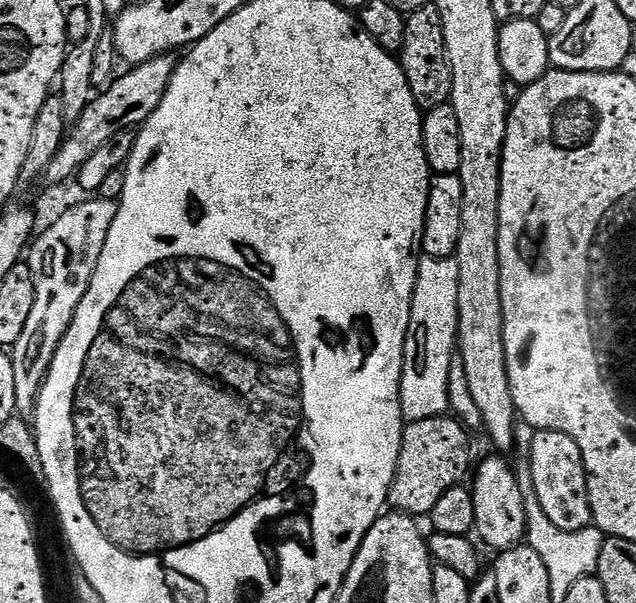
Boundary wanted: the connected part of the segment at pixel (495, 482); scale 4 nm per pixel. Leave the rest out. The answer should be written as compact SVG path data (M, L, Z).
M492 454L474 468L470 480L474 498L474 518L476 519L475 535L480 535L495 550L514 548L525 539L528 519L526 518L526 492L518 486L516 474L511 463L503 460L503 455Z

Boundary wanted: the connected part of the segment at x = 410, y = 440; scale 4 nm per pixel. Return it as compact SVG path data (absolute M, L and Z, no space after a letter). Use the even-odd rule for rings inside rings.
M452 414L411 421L402 434L398 466L388 491L388 504L395 511L413 518L427 517L432 513L438 498L461 483L464 475L469 475L473 460L468 453L468 436L469 429Z

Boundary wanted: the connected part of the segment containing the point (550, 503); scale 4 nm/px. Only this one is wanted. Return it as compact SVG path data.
M537 431L526 459L530 462L532 482L530 492L534 503L542 506L542 514L558 526L558 530L582 530L593 523L592 507L588 497L588 475L582 462L578 442L561 432Z

